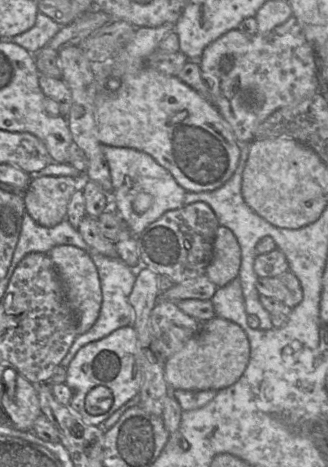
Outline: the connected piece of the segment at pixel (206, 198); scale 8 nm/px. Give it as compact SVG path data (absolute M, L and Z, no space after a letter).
M240 143L240 160L238 166L231 176L231 178L221 187L213 191L204 191L204 192L187 192L184 198L184 204L192 204L195 202L204 202L208 204L213 210L219 225L229 228L235 235L240 249L241 249L241 265L239 270L239 279L241 282L243 298L245 303L245 310L247 314L254 314L259 318L260 325L259 329L269 330L273 328L271 322L271 314L262 306L260 302L260 294L257 290L257 280L258 276L254 271L254 260L257 256L256 254L256 245L265 236L271 237L277 247L282 247L287 249L289 258L291 260L292 266L295 267L295 270L300 270L305 266L305 256L299 254L298 247L295 246L295 241L292 237L285 235L290 235L289 231L276 227L266 221L264 218L255 213L244 201L241 193L242 185L242 174L245 167L246 161L248 159L250 143Z

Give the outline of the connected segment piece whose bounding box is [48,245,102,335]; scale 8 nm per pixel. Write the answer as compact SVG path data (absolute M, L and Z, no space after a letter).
M58 245L48 253L62 281L67 302L77 322L77 333L86 333L96 322L102 305L102 289L97 267L89 254L73 245Z

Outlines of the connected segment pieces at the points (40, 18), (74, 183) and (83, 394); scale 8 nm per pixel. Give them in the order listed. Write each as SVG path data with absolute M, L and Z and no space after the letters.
M38 11L34 26L9 40L35 56L40 49L48 45L50 40L60 31L61 27L53 19Z
M84 174L80 179L71 176L32 178L24 192L27 214L43 227L58 225L67 218L68 204L74 192L82 189L83 180Z
M133 325L82 347L67 369L65 384L72 393L69 407L93 426L102 426L115 411L139 394L142 384L141 350Z

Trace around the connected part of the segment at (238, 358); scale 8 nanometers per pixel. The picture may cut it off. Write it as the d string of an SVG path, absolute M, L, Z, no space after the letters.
M214 317L201 323L199 332L165 362L165 380L171 390L219 391L236 383L250 359L250 343L235 322Z

